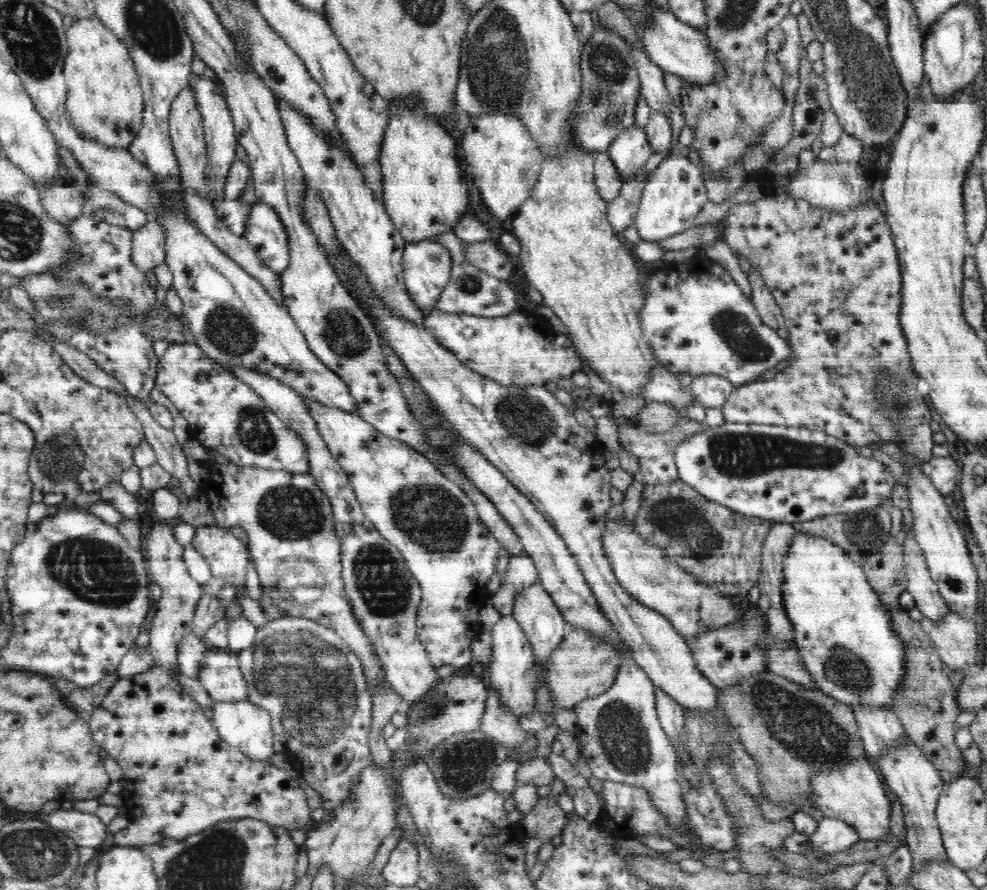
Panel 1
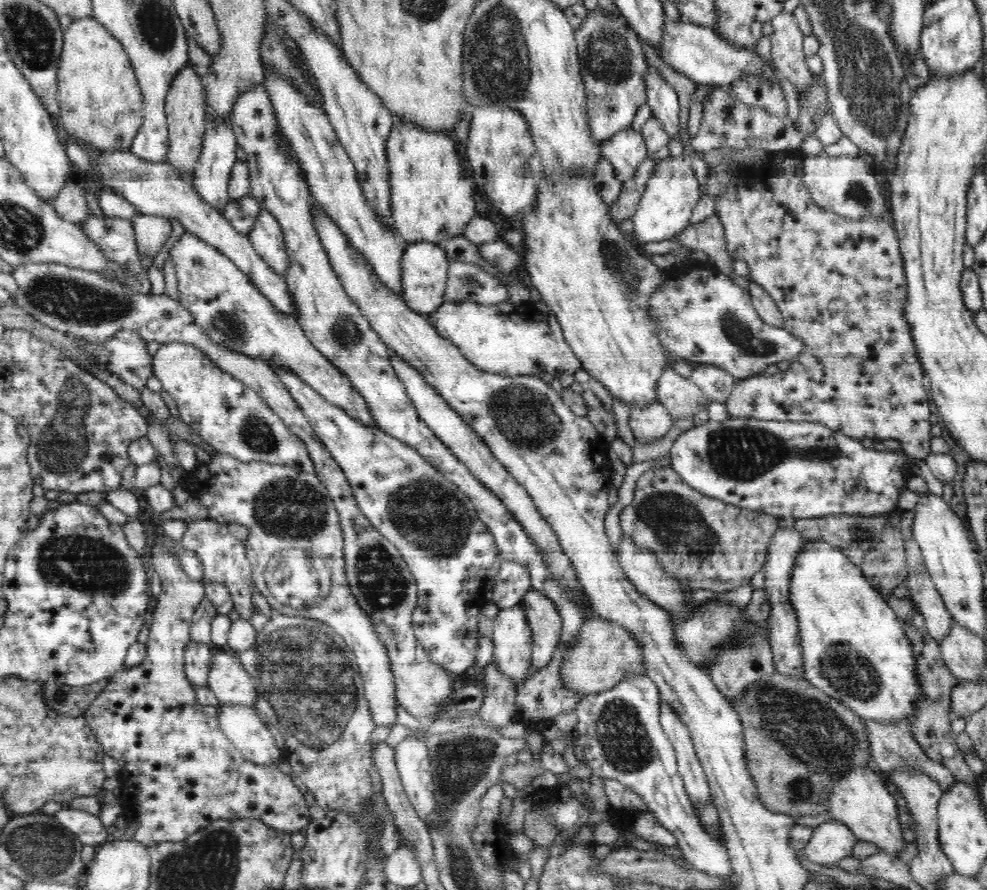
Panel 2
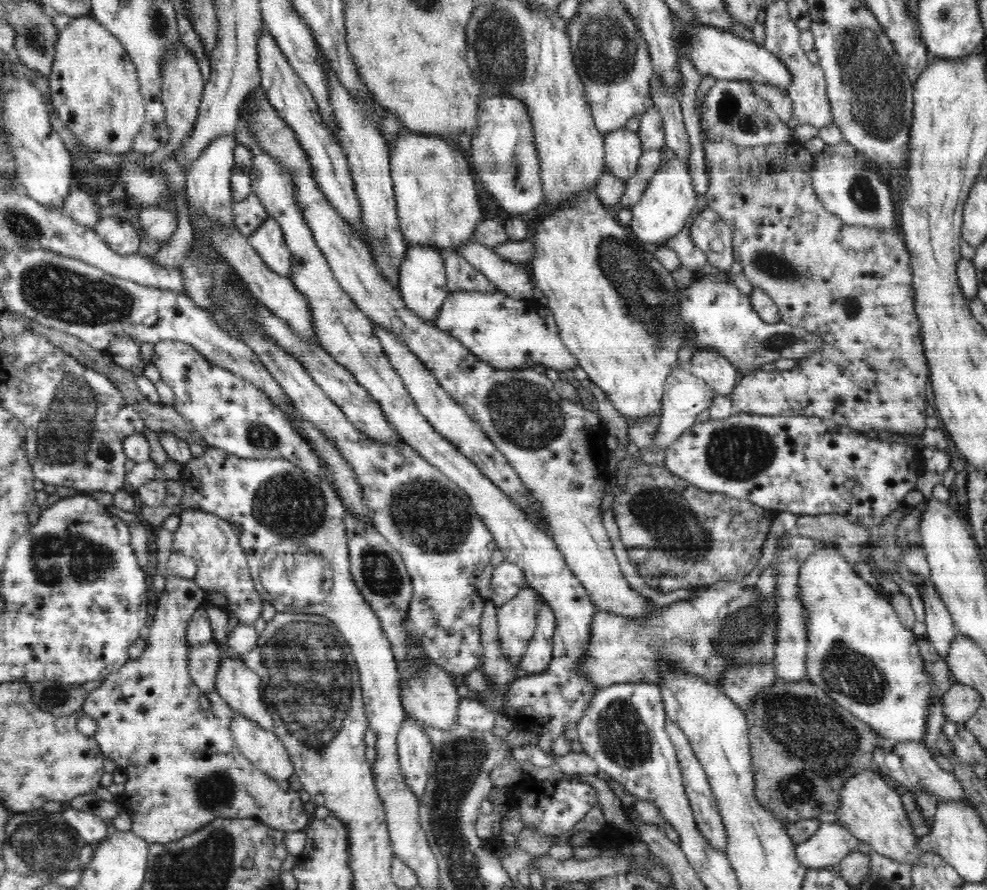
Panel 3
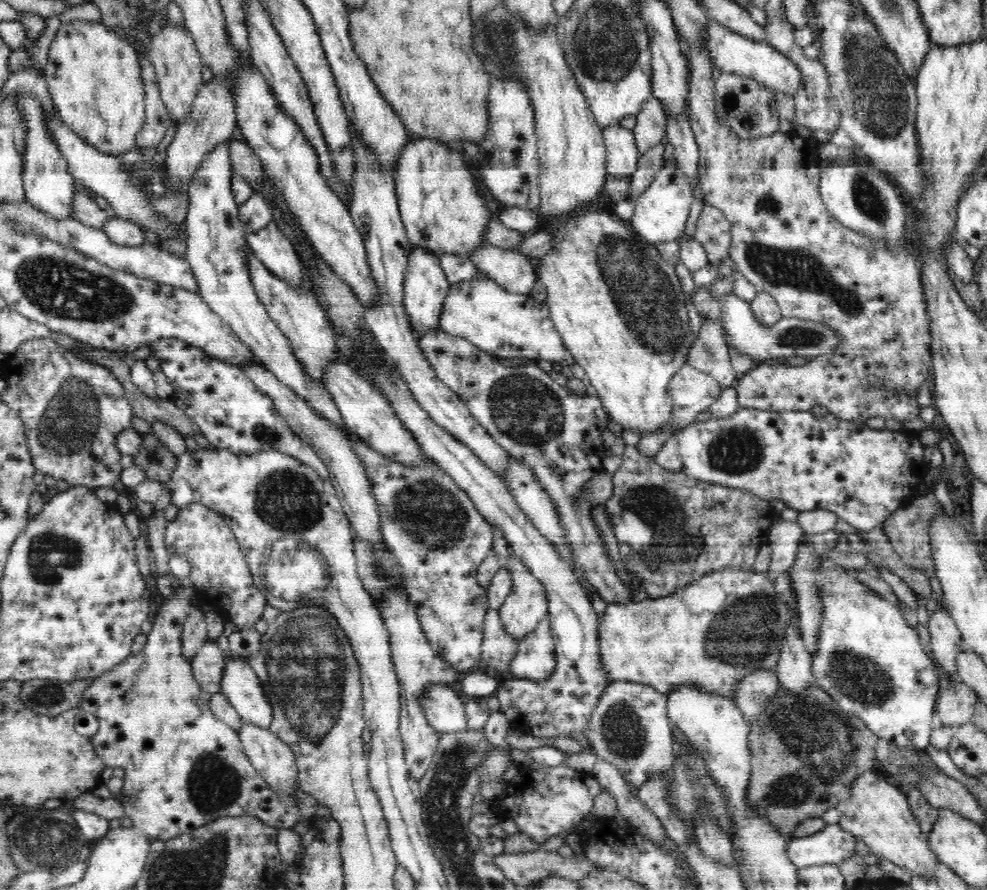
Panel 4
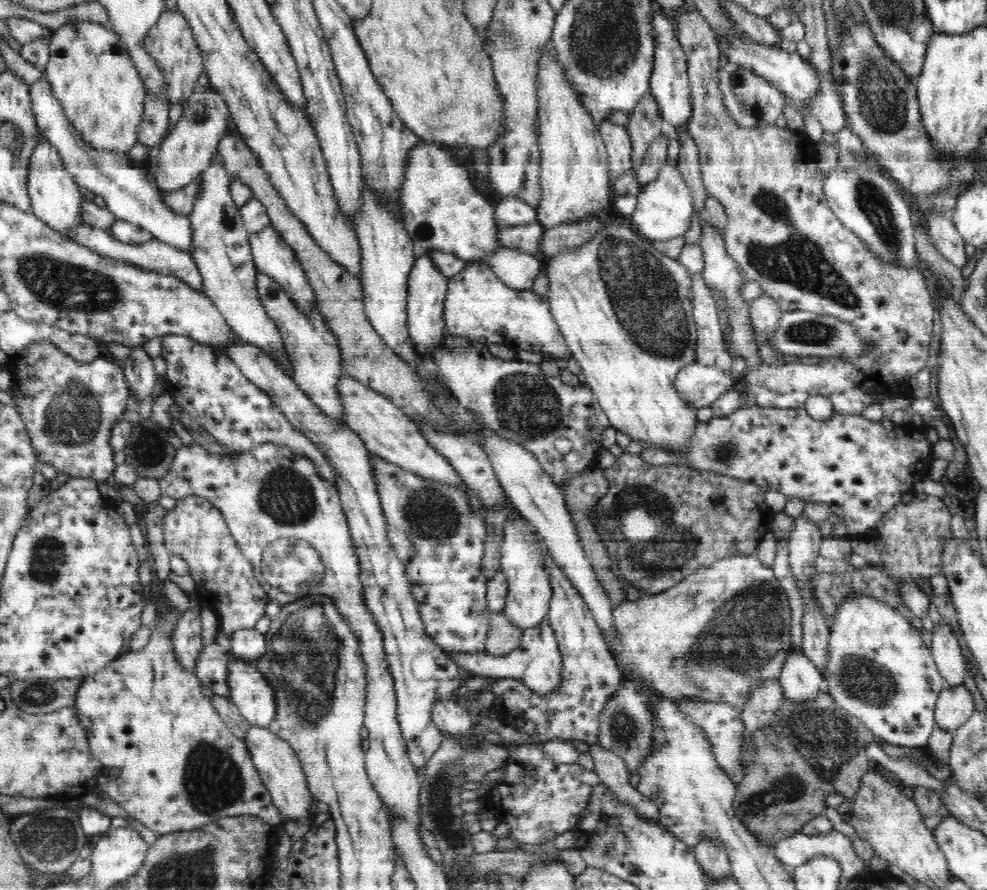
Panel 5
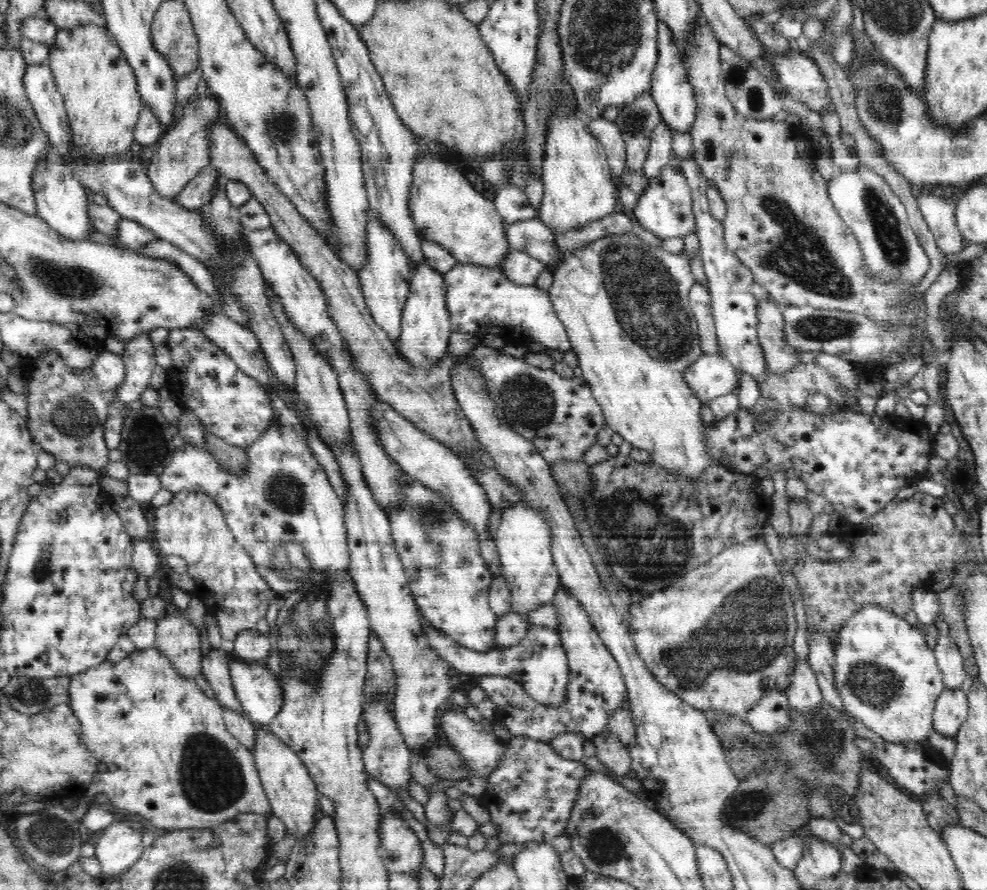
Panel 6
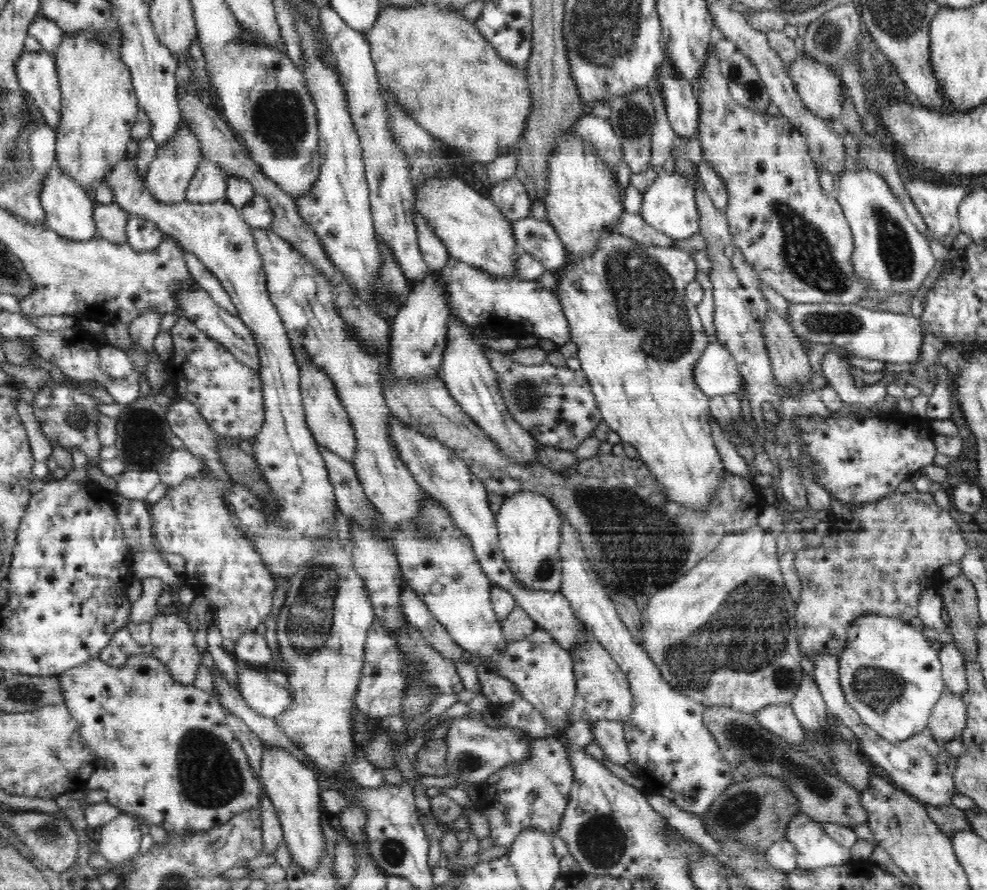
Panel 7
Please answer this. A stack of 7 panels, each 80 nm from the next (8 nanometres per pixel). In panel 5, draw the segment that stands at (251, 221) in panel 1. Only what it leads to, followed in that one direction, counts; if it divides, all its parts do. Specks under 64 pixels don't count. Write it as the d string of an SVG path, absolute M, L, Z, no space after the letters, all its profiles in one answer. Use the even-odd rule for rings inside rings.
M271 224L263 228L261 232L252 233L249 236L249 244L251 245L253 262L259 272L272 277L272 280L275 280L284 292L290 293L300 309L312 308L313 305L316 305L314 289L312 289L302 265Z

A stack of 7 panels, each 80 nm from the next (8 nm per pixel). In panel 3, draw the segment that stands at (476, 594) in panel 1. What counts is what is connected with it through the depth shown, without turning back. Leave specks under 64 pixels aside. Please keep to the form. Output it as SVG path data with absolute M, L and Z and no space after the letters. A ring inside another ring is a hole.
M224 283L222 286L216 286L211 296L221 298L221 308L226 310L227 316L230 316L239 328L243 328L243 332L247 334L245 343L258 355L260 362L284 389L292 404L295 405L296 412L310 421L320 434L332 439L336 450L340 451L341 458L352 467L356 482L360 483L360 494L364 497L364 506L368 507L372 515L372 525L398 551L412 580L414 592L409 618L428 658L452 675L466 674L480 668L483 649L479 627L488 600L480 596L476 581L477 577L481 576L484 567L490 564L490 558L497 544L494 535L472 506L470 497L441 470L412 450L407 443L380 444L379 441L372 440L370 436L360 432L348 420L340 407L324 394L322 388L313 383L312 376L308 375L308 371L304 370L304 367L296 362L292 355L285 354L284 350L276 346L274 339L268 339L268 335L260 334L260 331L252 326L249 322L252 307L248 306L249 296L244 295L244 291L238 291L236 287Z

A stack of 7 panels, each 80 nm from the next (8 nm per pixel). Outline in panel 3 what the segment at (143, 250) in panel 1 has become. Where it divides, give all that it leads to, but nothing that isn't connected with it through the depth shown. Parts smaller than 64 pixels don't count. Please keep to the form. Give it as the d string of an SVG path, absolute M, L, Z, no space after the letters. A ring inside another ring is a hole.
M160 207L141 208L139 213L139 226L148 239L167 241L178 226L176 212Z

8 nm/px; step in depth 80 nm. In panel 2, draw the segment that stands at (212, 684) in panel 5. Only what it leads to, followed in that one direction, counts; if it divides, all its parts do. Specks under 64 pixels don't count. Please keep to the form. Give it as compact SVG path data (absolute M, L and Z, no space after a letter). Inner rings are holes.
M194 641L185 646L184 672L195 686L208 687L206 676L212 664L213 650L209 644L200 644Z

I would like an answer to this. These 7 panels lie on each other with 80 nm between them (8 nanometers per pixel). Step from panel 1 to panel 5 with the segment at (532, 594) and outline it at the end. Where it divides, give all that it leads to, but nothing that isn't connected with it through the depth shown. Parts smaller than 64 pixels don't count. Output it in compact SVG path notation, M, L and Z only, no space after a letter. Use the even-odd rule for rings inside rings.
M545 617L538 626L526 628L522 635L520 647L512 649L510 655L490 656L490 654L478 653L466 656L449 656L449 658L460 668L464 668L470 674L491 677L492 679L516 679L524 686L532 689L532 692L540 696L553 692L560 684L563 659L551 628L549 619Z

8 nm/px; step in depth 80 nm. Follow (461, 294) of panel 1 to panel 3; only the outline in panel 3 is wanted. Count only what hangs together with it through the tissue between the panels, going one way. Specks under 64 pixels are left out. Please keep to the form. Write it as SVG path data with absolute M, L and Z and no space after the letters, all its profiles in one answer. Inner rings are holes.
M450 253L443 257L448 292L480 291L484 294L495 294L499 291L494 281L474 268L460 253Z

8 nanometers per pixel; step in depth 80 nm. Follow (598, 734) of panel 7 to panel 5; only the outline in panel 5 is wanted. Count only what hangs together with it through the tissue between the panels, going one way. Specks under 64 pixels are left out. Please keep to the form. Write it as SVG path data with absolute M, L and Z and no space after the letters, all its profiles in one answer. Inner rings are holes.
M598 742L590 744L589 750L594 761L593 770L600 777L600 782L608 787L608 791L612 791L620 801L630 803L640 817L658 821L658 807L630 785L630 774L624 762L612 751L604 750Z

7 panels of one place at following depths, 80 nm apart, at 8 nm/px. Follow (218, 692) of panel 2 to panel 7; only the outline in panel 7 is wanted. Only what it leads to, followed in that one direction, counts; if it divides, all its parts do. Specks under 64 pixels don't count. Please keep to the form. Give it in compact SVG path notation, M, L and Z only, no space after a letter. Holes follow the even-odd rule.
M248 668L238 670L242 697L258 716L276 718L292 704L292 691L284 673L269 669L268 672L256 672Z

